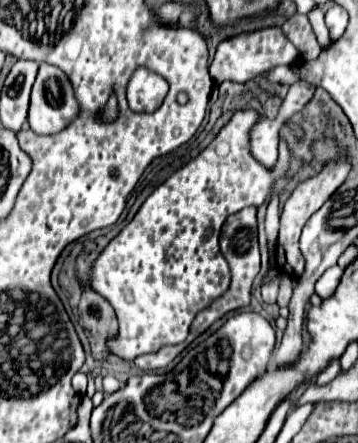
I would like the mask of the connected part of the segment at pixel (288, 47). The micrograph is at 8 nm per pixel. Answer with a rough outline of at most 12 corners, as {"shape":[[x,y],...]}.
{"shape":[[278,27],[218,45],[210,75],[246,81],[300,61]]}

